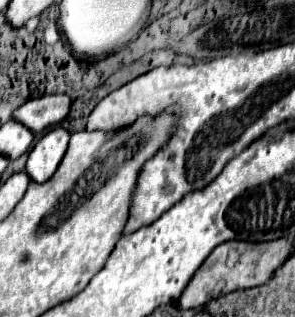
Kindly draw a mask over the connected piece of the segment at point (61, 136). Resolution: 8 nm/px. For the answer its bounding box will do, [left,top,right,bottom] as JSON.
[29,127,71,181]

